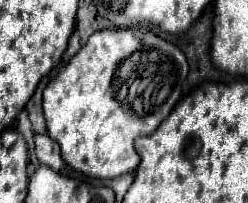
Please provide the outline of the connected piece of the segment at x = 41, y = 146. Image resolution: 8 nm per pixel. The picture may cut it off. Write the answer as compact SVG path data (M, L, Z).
M36 135L36 157L42 165L48 165L54 171L60 171L64 167L64 161L60 157L60 147L56 141L52 141L48 135Z

